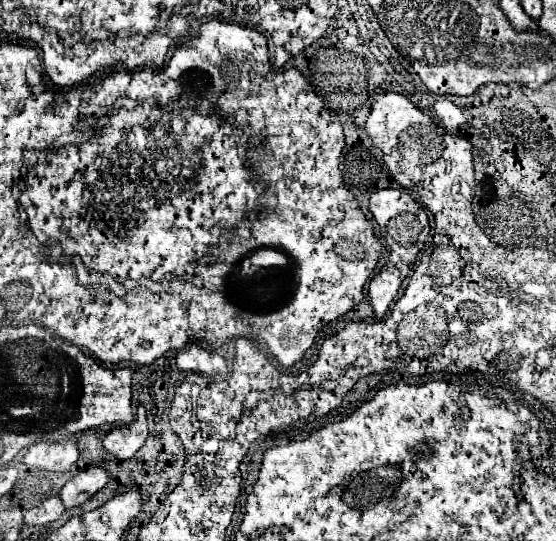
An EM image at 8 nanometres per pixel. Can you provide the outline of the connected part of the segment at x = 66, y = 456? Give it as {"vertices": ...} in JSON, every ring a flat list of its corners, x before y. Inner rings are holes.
{"vertices":[[72,441,44,443,38,447,32,445,22,459,22,463,28,467,42,467,58,473,68,471,76,461,78,461,78,449]]}

